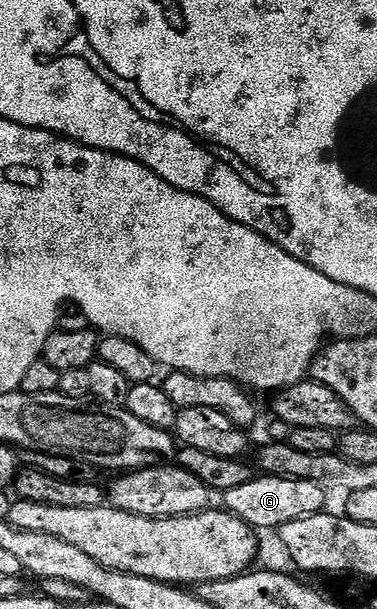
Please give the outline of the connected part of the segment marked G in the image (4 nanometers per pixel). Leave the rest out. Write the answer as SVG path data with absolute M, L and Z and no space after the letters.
M257 474L252 480L243 482L243 486L235 486L235 490L223 493L223 500L224 507L243 522L247 522L250 528L280 530L287 522L295 522L299 518L326 511L325 496L327 497L327 489L310 480Z

